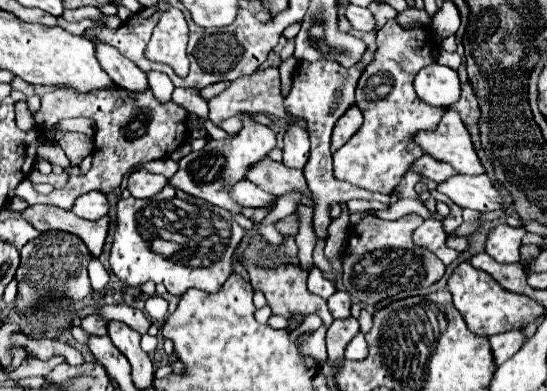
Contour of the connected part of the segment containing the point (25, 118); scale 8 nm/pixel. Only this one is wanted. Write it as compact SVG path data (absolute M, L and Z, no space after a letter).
M16 103L16 125L18 125L22 131L36 129L36 121L34 121L32 113L28 111L26 103Z

